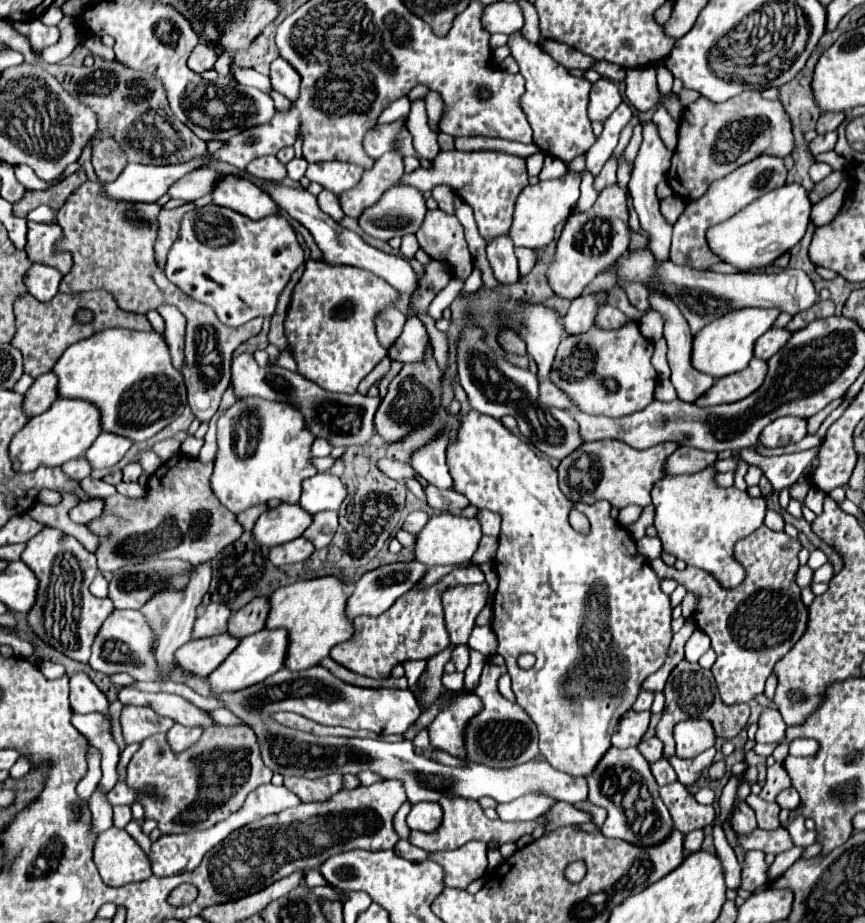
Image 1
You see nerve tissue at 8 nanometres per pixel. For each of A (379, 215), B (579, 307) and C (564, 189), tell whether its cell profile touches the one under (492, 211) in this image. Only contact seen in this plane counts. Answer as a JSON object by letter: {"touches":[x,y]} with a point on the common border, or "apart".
{"A":{"touches":[413,186]},"B":"apart","C":{"touches":[514,208]}}

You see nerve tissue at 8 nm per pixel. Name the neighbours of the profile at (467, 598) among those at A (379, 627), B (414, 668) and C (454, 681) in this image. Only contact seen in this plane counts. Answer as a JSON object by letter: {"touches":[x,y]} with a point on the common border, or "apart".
{"A":{"touches":[443,607]},"B":"apart","C":"apart"}

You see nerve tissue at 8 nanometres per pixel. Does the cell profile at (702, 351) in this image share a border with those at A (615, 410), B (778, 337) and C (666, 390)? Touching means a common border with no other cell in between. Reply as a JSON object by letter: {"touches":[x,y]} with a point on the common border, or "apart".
{"A":"apart","B":{"touches":[758,338]},"C":"apart"}

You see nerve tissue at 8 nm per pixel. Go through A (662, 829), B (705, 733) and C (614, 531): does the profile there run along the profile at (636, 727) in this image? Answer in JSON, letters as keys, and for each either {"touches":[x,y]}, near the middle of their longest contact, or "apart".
{"A":{"touches":[623,748]},"B":"apart","C":{"touches":[616,726]}}

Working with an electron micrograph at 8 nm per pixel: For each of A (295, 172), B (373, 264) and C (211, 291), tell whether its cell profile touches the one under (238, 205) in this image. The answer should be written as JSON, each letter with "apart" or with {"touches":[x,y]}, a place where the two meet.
{"A":"apart","B":{"touches":[268,196]},"C":{"touches":[242,214]}}

